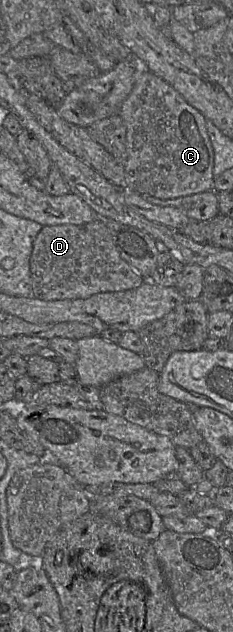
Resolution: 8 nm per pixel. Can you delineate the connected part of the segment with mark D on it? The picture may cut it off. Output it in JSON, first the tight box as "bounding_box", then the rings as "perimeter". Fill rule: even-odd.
{"bounding_box":[30,220,145,301],"perimeter":[[[102,220],[84,225],[44,226],[33,241],[30,273],[32,296],[45,301],[85,299],[98,293],[127,291],[145,281],[121,258]]]}

